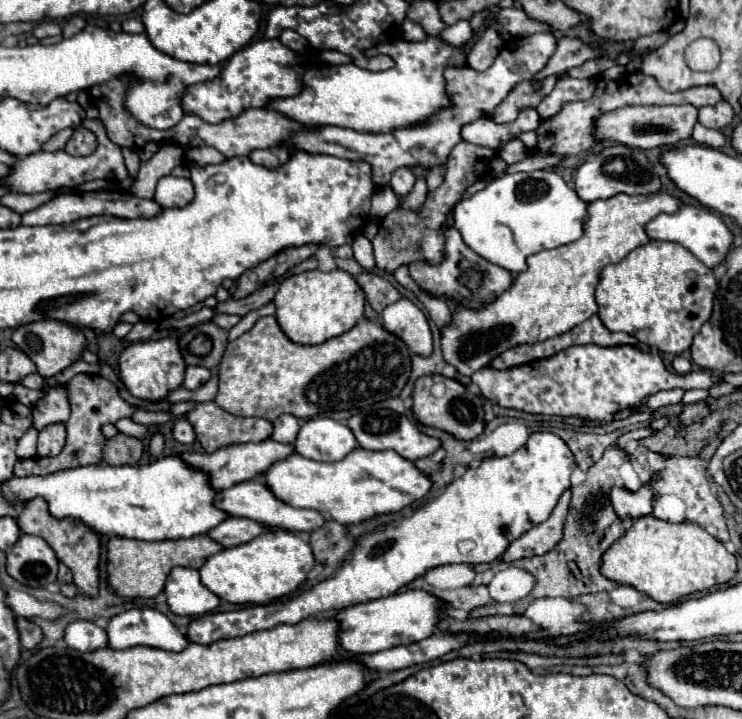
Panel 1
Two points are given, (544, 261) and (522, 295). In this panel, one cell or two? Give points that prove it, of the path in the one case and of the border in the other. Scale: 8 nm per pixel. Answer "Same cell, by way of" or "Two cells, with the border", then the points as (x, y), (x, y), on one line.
Same cell, by way of (535, 280)

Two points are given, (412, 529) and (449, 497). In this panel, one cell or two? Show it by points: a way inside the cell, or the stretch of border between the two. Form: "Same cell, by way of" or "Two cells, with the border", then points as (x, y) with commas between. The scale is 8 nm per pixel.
Same cell, by way of (430, 513)

